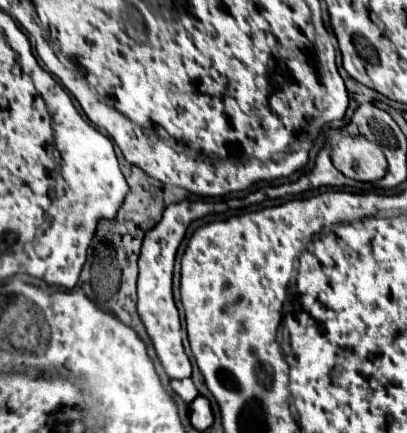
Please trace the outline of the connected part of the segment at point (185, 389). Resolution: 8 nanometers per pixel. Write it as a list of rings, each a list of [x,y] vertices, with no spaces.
[[[179,379],[179,381],[171,381],[171,387],[173,391],[187,403],[191,403],[195,397],[197,397],[197,389],[193,385],[191,379]]]

